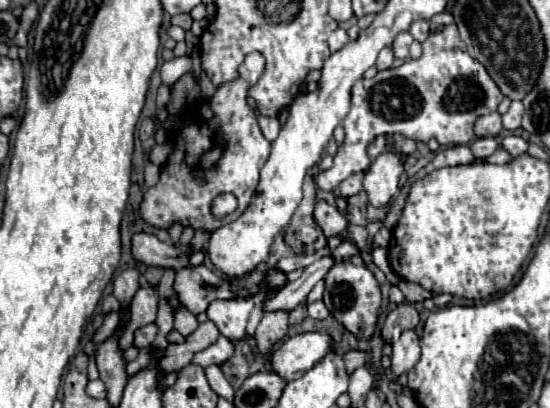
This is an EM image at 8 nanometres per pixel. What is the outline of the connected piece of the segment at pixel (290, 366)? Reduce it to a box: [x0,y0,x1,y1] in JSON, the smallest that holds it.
[269,333,331,381]

